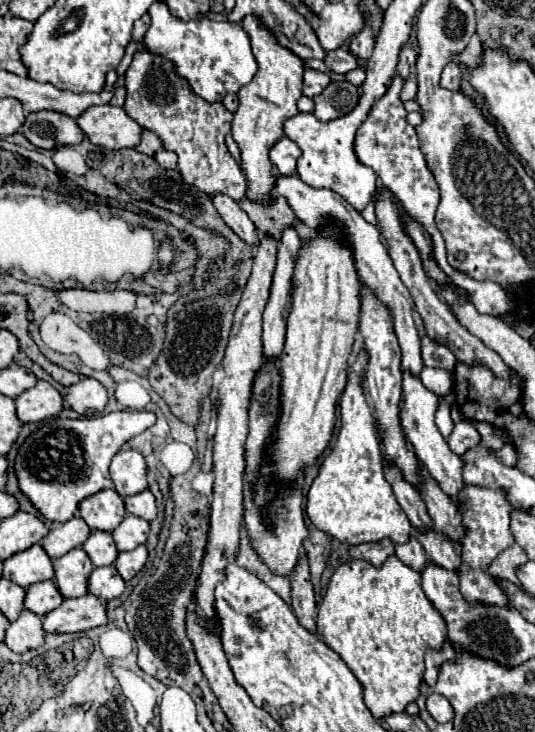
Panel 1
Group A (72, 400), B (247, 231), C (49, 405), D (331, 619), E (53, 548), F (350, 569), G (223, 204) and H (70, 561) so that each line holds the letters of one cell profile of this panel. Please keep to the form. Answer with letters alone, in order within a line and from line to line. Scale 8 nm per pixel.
A
B G
C
D F
E
H

